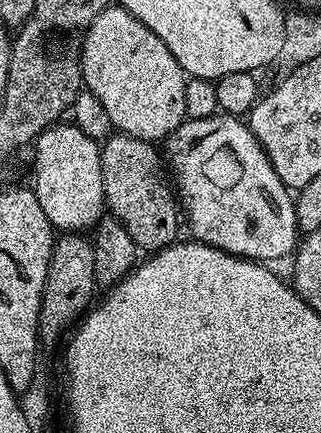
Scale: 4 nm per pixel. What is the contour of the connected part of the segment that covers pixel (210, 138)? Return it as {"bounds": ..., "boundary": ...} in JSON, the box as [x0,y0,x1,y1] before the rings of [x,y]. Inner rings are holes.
{"bounds":[163,114,299,262],"boundary":[[[226,114],[187,119],[170,133],[163,148],[186,225],[188,222],[192,237],[198,243],[256,262],[272,262],[289,256],[296,249],[299,231],[294,197],[242,119]]]}

